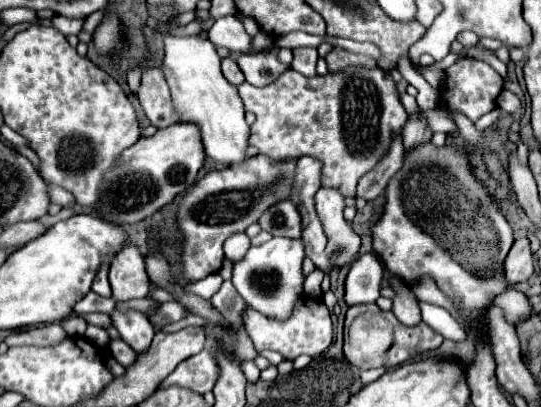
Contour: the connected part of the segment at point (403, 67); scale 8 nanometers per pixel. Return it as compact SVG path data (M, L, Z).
M407 57L400 58L397 69L408 84L417 89L416 101L422 111L434 109L438 106L439 90L431 87L424 77L415 71Z

